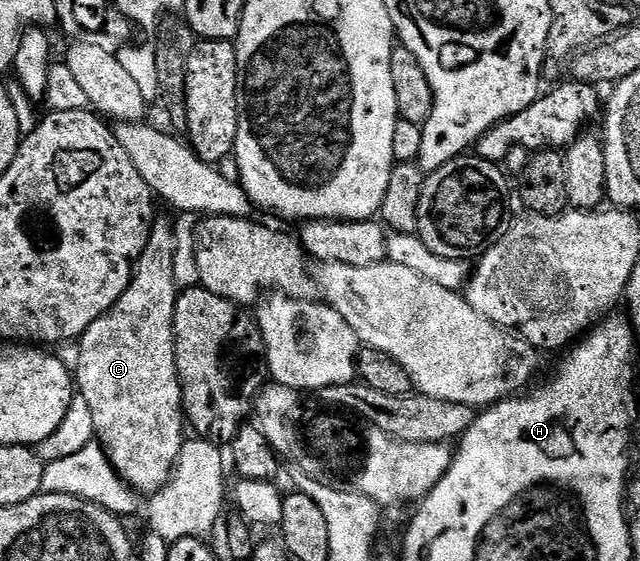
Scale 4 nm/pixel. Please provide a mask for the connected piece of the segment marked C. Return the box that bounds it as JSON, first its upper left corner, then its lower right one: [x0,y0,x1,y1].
[75,216,187,495]

